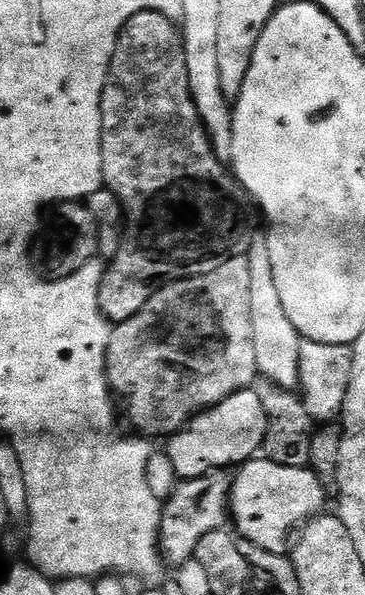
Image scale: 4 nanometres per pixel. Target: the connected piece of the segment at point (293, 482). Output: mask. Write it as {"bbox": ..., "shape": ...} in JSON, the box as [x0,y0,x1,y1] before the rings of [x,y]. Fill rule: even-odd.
{"bbox":[230,458,325,554],"shape":[[[253,458],[248,460],[237,472],[240,473],[235,473],[230,497],[231,523],[236,523],[237,529],[235,528],[235,531],[241,541],[258,546],[262,550],[270,550],[270,554],[287,553],[290,548],[288,535],[292,531],[295,533],[297,529],[307,524],[312,517],[321,515],[325,511],[325,481],[317,476],[311,467],[295,468],[294,466],[282,466],[278,462],[270,462],[266,458]]]}

